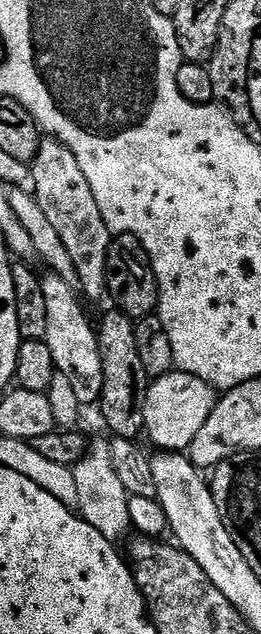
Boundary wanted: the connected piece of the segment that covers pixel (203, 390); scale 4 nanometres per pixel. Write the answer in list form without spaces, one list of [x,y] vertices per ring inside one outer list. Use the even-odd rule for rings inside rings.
[[[172,370],[161,377],[152,379],[147,386],[145,398],[145,436],[164,452],[183,452],[197,438],[197,430],[205,426],[205,418],[215,408],[216,389],[201,378]]]

